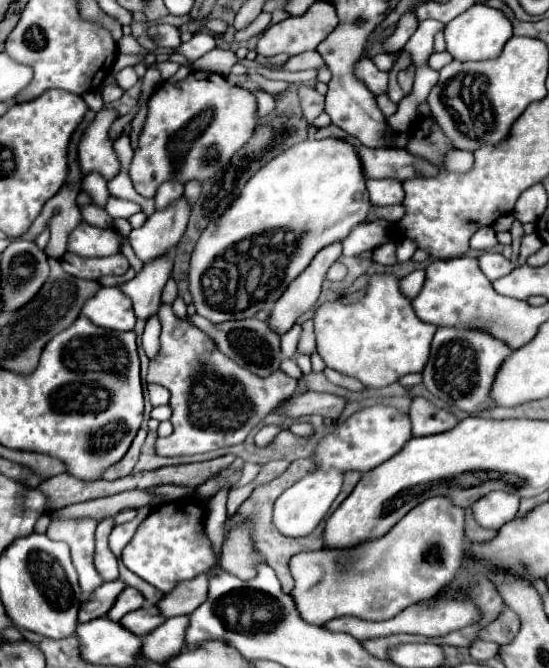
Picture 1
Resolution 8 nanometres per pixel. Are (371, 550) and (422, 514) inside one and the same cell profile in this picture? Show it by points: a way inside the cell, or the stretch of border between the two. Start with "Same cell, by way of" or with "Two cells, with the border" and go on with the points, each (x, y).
Same cell, by way of (399, 534)

